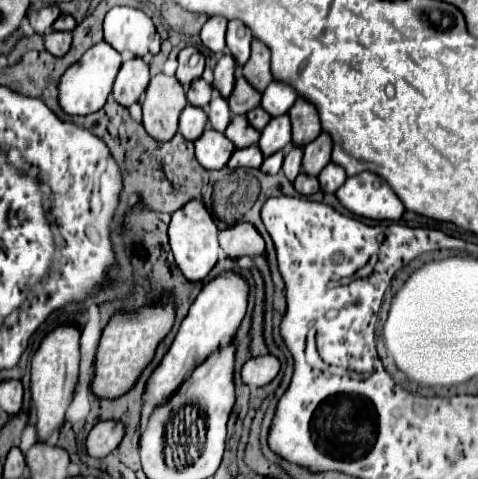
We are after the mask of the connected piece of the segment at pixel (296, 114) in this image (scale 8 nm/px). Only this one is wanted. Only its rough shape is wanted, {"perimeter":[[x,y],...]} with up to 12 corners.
{"perimeter":[[305,99],[289,111],[291,143],[305,147],[321,133],[319,115]]}

